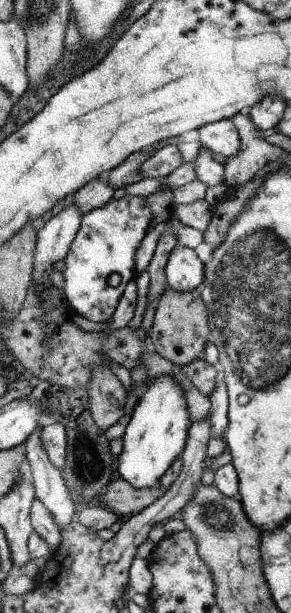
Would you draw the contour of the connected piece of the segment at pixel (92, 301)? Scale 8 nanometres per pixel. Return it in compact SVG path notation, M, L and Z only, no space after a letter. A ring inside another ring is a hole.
M130 194L112 198L102 208L94 208L81 215L80 229L70 244L68 254L62 258L66 267L62 272L65 296L69 306L80 317L92 322L106 322L112 318L126 284L134 278L136 250L152 222L152 212L142 198L144 196Z

